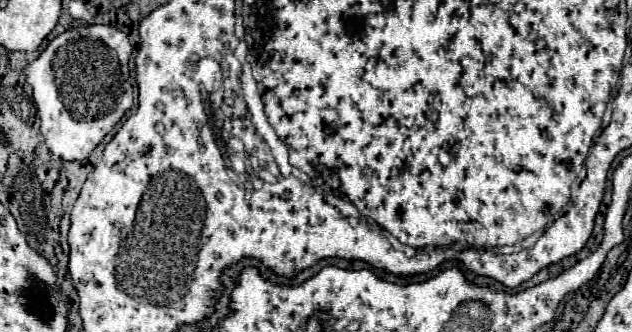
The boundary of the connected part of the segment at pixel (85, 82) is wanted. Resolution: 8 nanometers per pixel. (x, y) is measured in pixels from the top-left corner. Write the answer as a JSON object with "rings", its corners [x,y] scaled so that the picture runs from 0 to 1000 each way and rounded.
{"rings":[[[176,75],[116,81],[90,105],[40,208],[65,352],[65,407],[78,455],[100,485],[131,485],[210,316],[204,250],[207,130]]]}

